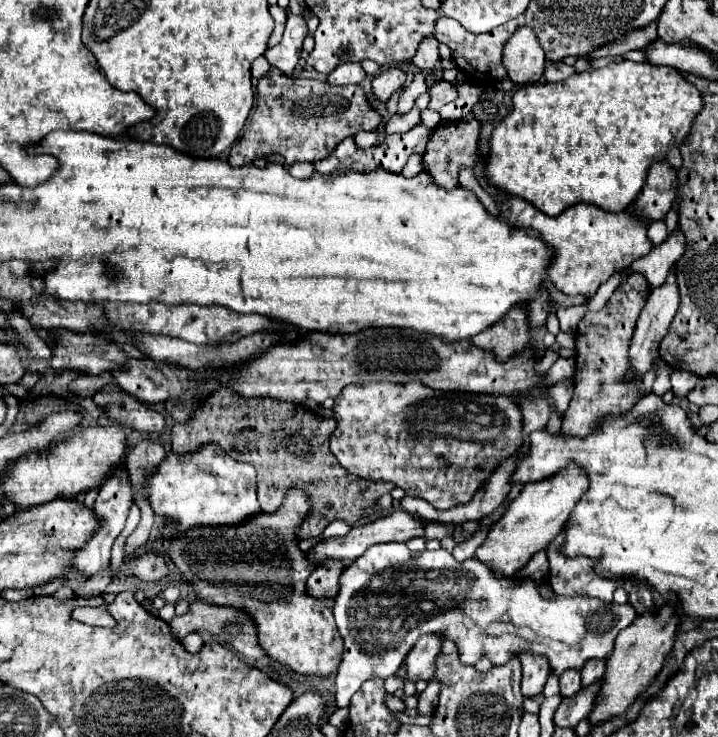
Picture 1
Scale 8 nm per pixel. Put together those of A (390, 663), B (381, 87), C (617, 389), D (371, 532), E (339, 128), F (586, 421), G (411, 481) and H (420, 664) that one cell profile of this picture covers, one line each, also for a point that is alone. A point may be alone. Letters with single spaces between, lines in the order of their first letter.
A
B
C F
D
E
G
H

